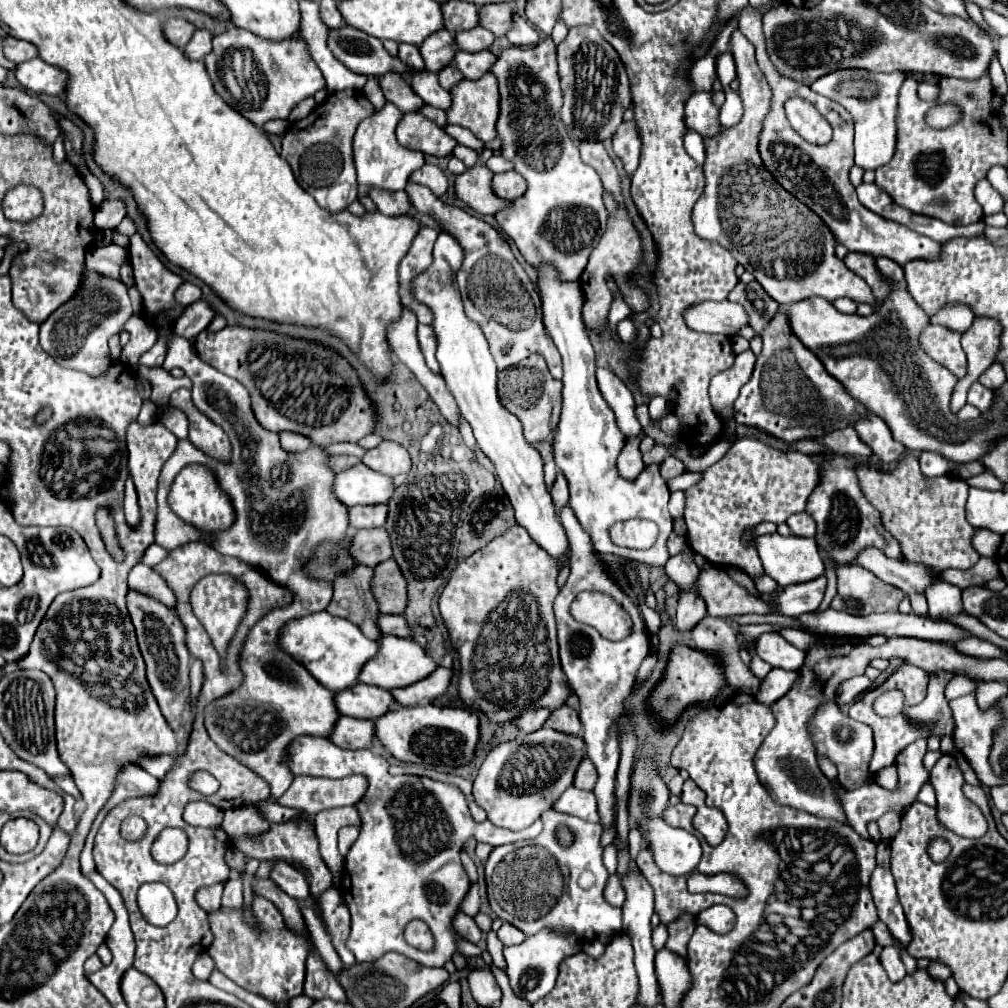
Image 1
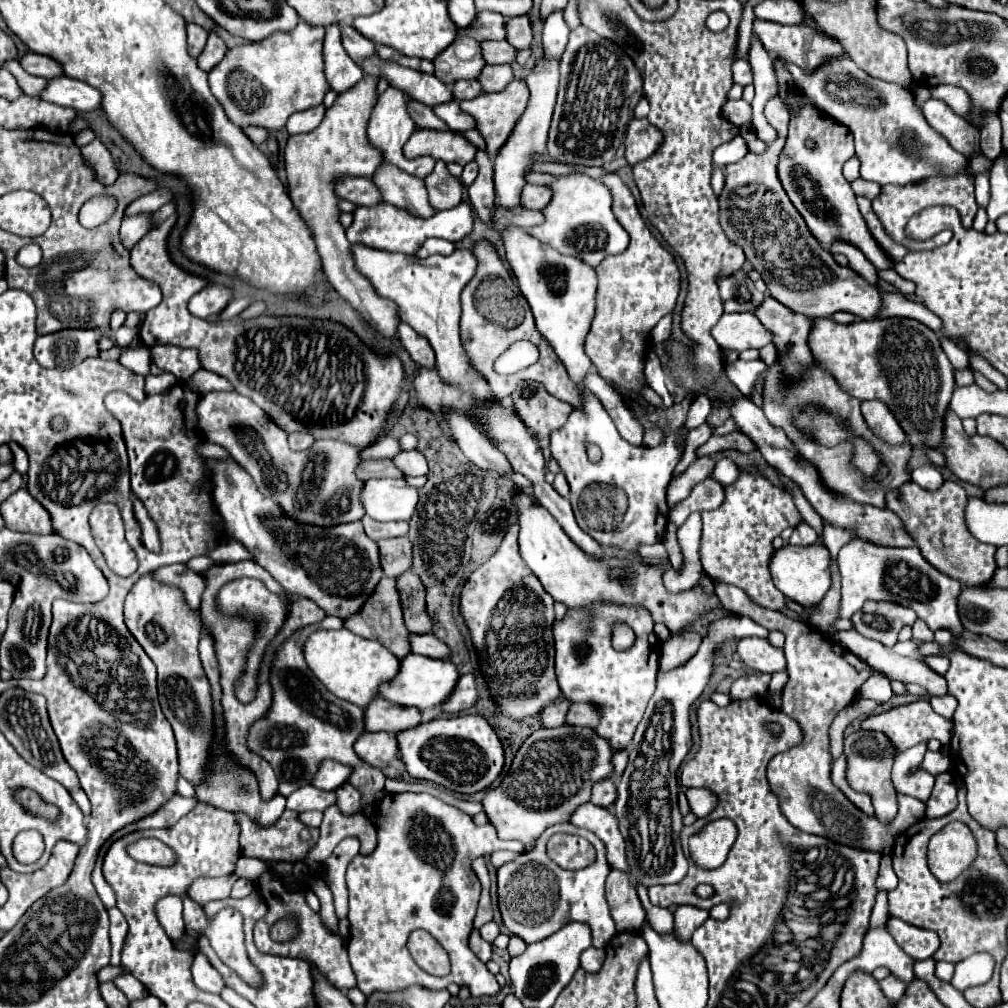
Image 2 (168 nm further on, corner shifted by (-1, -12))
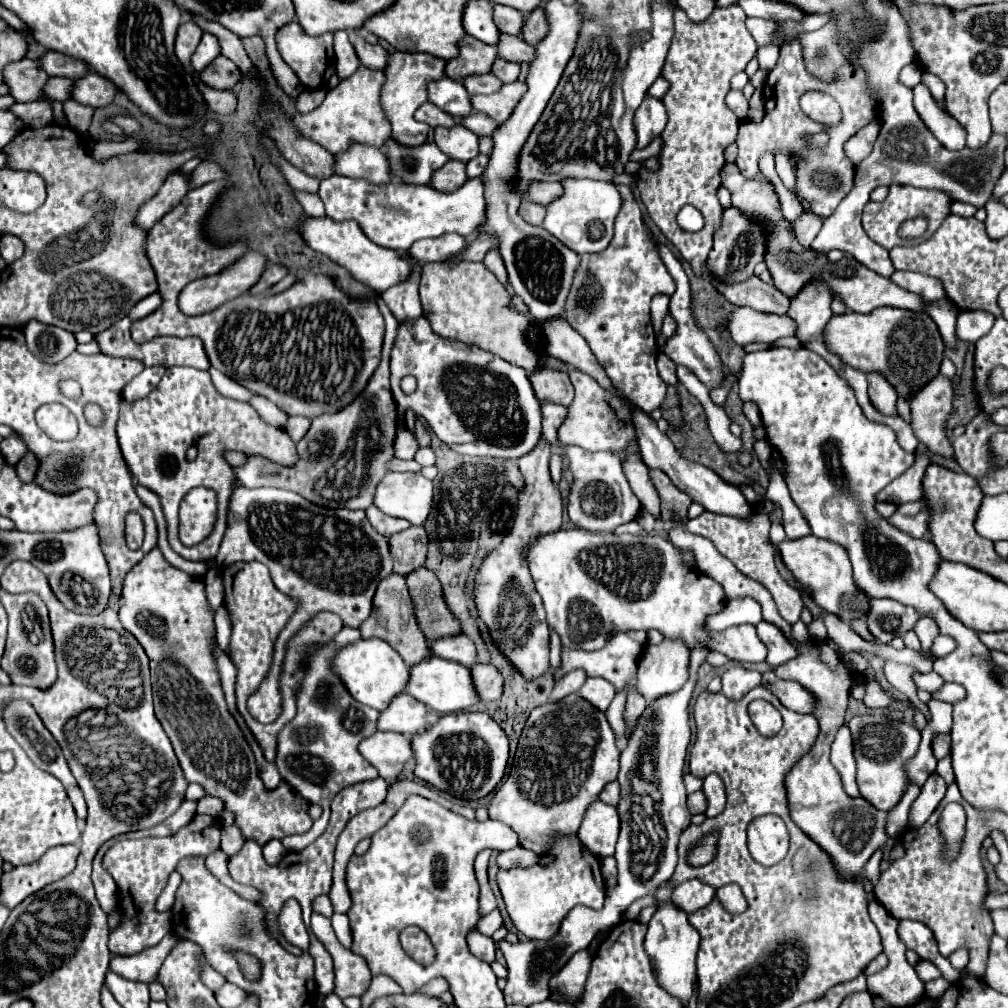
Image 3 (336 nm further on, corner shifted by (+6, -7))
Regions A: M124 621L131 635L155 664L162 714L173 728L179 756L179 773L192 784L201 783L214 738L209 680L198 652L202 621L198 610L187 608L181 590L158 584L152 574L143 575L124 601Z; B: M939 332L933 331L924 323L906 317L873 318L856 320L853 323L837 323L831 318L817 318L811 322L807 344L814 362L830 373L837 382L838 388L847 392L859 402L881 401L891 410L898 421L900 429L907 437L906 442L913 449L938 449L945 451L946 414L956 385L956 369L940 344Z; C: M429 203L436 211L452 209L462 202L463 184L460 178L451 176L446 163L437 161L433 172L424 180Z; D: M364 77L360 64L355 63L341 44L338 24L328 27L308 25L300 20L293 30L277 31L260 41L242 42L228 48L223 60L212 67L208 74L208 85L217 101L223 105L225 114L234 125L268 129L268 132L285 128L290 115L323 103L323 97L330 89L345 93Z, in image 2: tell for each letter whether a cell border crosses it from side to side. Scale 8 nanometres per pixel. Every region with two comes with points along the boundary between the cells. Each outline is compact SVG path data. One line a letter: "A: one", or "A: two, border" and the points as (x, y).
A: one
B: one
C: one
D: two, border (326, 27), (321, 46), (321, 58), (324, 76), (330, 88)

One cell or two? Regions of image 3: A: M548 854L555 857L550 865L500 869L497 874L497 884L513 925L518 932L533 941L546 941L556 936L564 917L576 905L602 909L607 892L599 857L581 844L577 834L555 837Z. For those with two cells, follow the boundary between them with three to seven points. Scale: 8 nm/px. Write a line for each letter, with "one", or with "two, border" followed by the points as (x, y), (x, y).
A: one

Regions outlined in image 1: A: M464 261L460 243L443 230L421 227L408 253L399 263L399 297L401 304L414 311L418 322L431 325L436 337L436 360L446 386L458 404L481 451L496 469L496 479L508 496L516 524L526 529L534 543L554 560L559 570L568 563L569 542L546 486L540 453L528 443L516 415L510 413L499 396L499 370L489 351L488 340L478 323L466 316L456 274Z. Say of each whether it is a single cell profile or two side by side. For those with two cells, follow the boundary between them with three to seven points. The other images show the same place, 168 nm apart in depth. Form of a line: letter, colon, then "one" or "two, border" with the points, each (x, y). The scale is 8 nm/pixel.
A: two, border (441, 230), (433, 242), (430, 264), (410, 282), (410, 293), (429, 311), (431, 324)

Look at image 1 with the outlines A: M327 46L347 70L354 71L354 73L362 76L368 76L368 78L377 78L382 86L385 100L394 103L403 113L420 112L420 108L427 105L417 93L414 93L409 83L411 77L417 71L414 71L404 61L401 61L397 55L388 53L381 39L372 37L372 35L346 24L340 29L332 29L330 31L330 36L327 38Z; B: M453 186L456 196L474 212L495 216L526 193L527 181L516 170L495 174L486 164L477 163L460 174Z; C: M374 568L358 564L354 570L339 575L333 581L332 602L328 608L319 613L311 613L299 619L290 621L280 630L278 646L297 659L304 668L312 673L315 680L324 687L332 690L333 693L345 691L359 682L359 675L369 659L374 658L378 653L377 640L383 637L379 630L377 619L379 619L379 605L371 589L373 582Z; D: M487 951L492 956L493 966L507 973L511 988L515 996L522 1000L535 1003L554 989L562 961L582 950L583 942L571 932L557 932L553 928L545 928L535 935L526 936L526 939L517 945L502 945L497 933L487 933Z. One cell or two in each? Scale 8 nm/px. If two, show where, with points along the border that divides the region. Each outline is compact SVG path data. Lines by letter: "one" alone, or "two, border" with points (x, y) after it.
A: two, border (377, 78), (381, 74), (395, 72), (408, 82)
B: two, border (494, 173), (492, 178), (493, 190), (500, 197), (512, 200)
C: two, border (324, 610), (335, 616), (347, 618), (365, 636), (376, 640)
D: two, border (505, 946), (502, 949), (502, 953), (507, 972)

